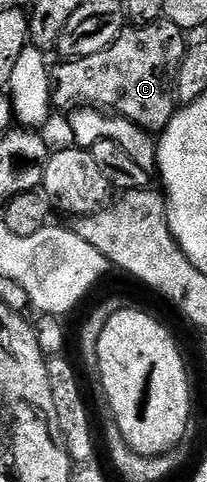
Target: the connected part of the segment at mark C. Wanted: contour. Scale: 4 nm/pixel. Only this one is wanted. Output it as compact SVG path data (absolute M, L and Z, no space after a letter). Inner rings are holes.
M161 20L151 22L148 26L132 26L125 28L110 44L110 48L102 48L102 52L94 52L94 56L69 58L60 60L51 67L52 104L57 111L71 111L73 108L90 106L138 124L143 130L163 132L170 124L178 109L176 97L176 77L184 59L186 49L185 31L179 30L173 22Z

